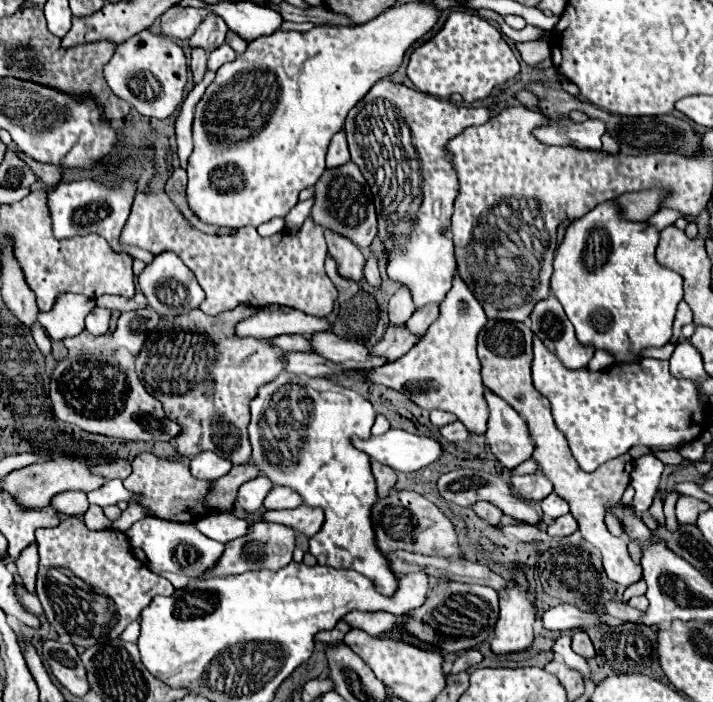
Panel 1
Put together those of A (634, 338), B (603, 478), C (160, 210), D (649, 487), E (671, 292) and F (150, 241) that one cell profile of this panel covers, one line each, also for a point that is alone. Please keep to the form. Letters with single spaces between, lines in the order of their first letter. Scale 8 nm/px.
A E
B
C F
D

